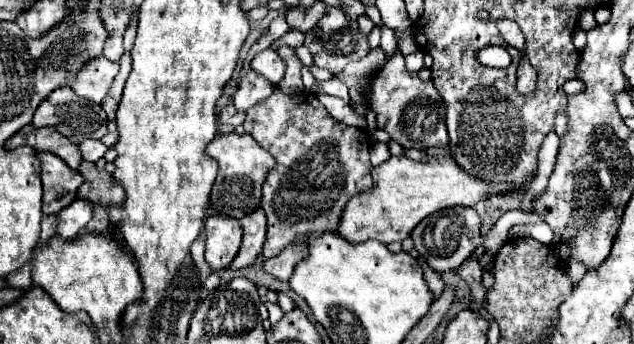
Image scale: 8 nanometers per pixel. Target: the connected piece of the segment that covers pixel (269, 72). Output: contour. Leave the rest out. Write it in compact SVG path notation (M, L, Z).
M265 48L251 60L251 68L265 76L269 82L279 84L285 76L285 62L279 58L279 54L273 48Z

